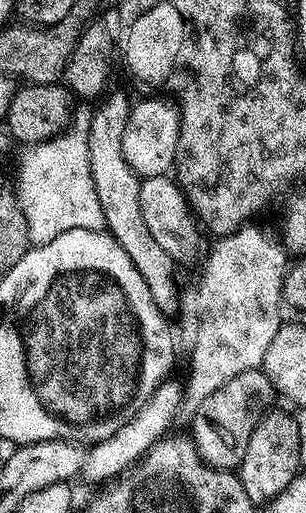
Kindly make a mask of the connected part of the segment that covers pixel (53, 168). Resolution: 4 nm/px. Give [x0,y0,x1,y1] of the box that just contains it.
[18,111,106,245]

